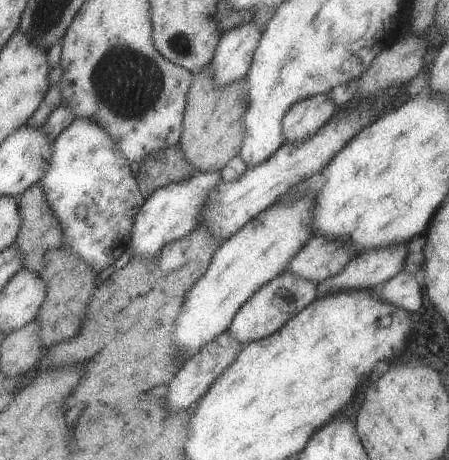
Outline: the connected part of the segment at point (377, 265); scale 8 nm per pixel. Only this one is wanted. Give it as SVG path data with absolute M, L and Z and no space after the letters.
M404 241L377 249L366 249L353 258L340 274L329 278L324 284L318 283L317 296L350 289L380 288L404 270L408 243Z

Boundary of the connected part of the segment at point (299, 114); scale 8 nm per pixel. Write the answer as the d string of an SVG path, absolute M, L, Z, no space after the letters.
M320 93L294 103L282 118L285 142L294 142L311 137L324 126L338 110L328 93Z

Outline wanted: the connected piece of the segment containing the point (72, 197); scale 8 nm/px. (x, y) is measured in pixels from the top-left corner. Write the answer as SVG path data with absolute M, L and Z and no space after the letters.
M74 120L56 137L51 167L41 178L47 201L63 228L63 246L74 256L83 258L96 272L114 264L129 246L134 217L146 199L130 169L129 160L117 147L107 130L96 120Z

